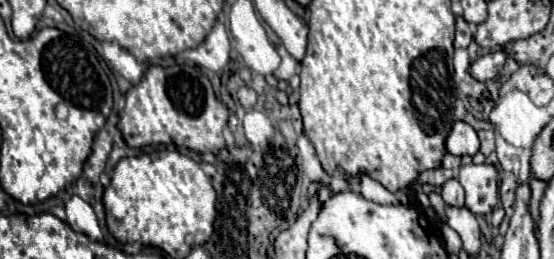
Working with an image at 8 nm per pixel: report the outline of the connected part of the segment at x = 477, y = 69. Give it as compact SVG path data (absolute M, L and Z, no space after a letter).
M503 50L491 52L491 54L487 54L487 56L481 56L481 58L477 58L477 60L471 64L471 74L473 74L477 80L481 80L481 82L483 82L483 80L491 80L491 78L495 78L495 76L501 72L505 60L507 60L507 52L503 52Z

